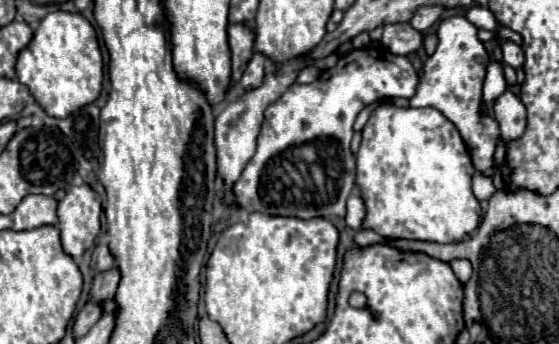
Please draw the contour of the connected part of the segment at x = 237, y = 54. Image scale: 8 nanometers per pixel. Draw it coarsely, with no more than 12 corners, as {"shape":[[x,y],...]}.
{"shape":[[229,26],[233,84],[241,78],[253,48],[253,26]]}

